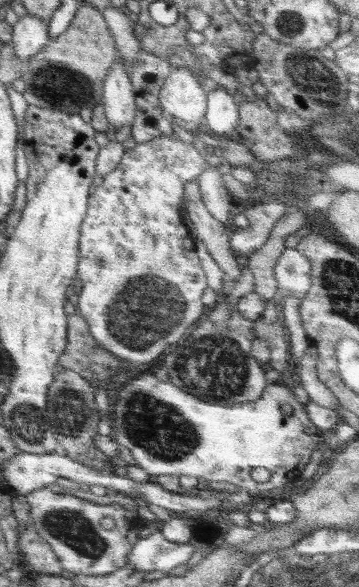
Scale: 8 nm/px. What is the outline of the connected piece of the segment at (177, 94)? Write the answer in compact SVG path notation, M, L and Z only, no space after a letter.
M190 68L173 69L159 92L160 105L169 117L179 123L197 123L203 118L205 110L205 92L198 80L189 72Z

